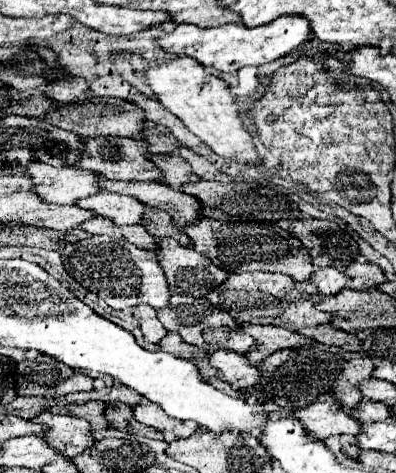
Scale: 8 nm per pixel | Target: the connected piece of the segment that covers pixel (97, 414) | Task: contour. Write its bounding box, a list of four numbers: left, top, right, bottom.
[79,402,109,430]

